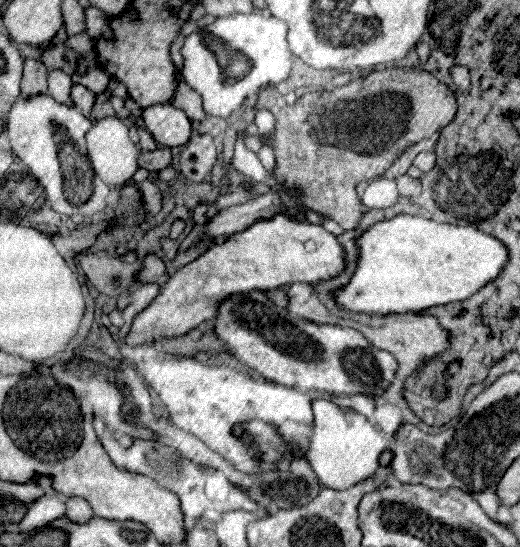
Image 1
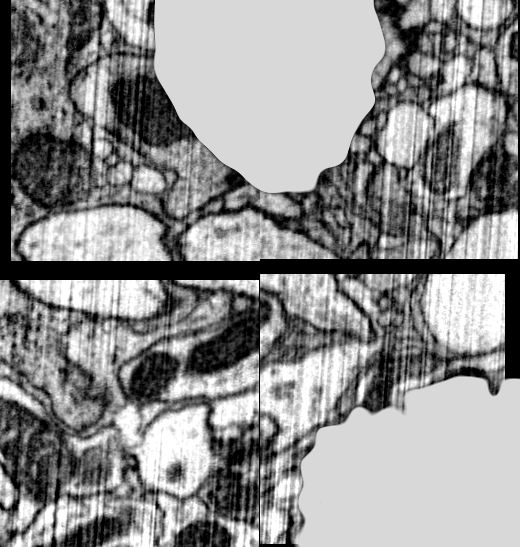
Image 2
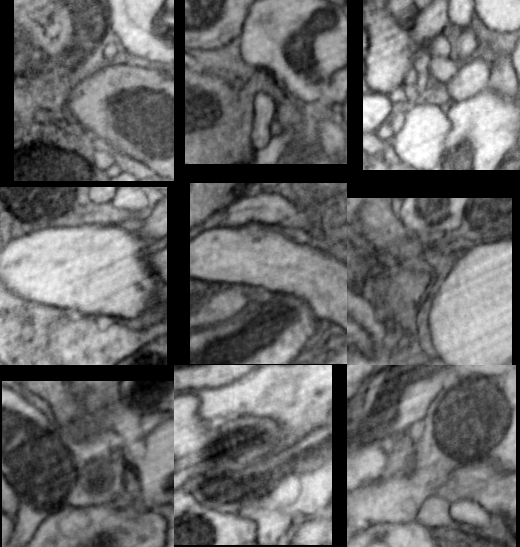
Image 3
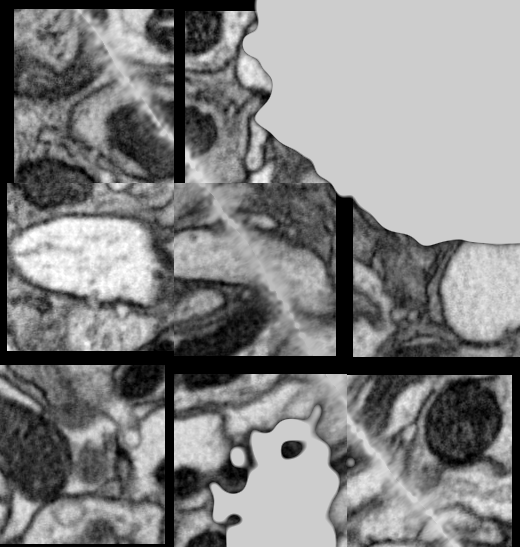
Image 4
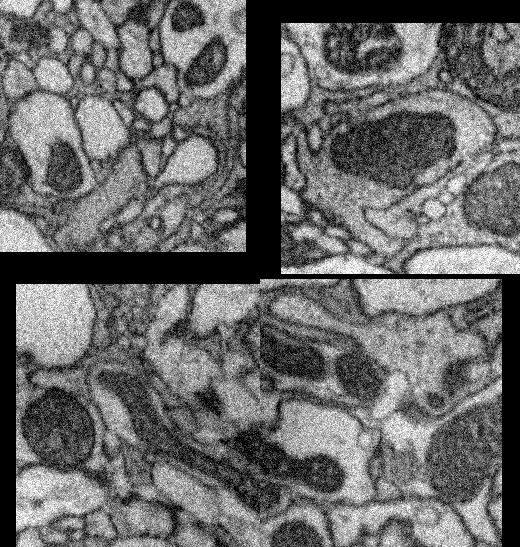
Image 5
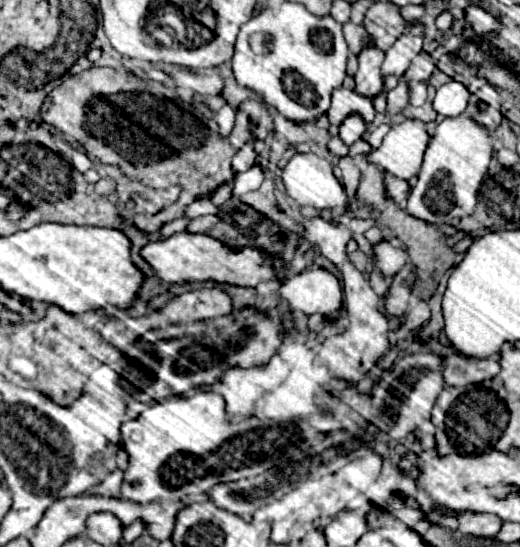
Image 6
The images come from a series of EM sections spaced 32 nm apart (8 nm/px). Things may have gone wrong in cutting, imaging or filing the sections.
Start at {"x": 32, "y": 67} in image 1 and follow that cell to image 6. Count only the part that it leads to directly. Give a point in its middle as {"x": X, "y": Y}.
{"x": 484, "y": 108}

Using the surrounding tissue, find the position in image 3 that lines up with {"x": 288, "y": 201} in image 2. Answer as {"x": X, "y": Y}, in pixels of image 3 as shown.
{"x": 307, "y": 215}

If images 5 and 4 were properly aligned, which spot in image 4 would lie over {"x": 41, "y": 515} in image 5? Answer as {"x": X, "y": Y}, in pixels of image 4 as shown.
{"x": 480, "y": 508}

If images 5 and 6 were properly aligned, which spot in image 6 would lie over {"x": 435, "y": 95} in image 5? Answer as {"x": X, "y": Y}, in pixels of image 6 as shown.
{"x": 105, "y": 73}

